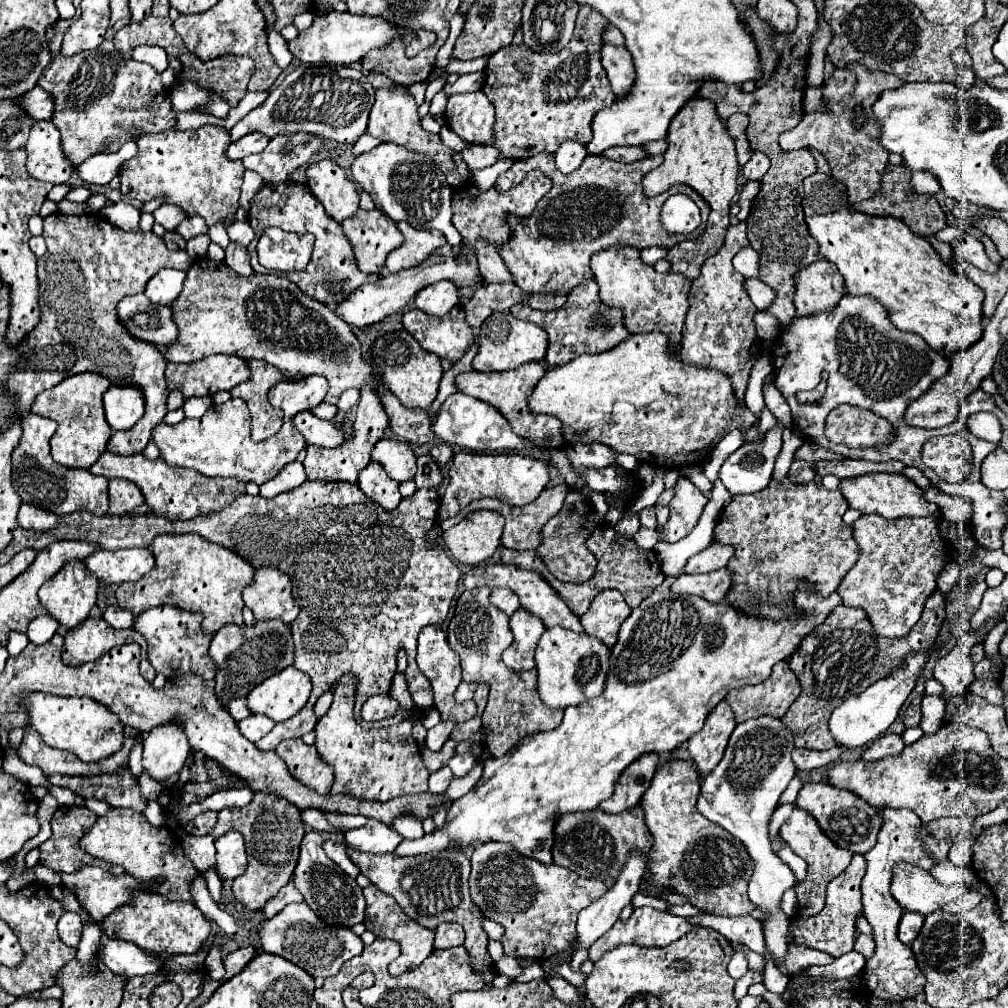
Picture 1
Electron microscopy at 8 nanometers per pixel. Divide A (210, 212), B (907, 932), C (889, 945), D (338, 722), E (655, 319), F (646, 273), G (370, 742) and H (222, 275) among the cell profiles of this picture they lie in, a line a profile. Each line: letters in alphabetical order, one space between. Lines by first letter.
A
B
C
D G
E F
H

